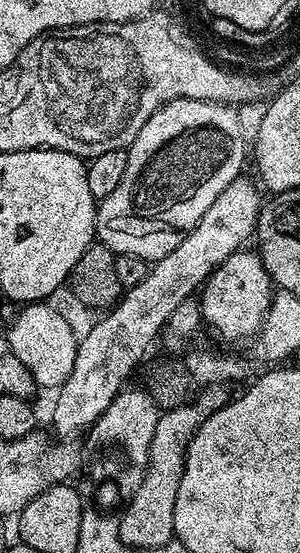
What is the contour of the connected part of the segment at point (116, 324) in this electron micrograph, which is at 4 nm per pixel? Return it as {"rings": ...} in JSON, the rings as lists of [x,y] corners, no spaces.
{"rings":[[[242,175],[227,183],[223,191],[215,198],[215,203],[207,207],[203,219],[195,223],[195,227],[166,257],[152,262],[147,279],[138,283],[136,287],[124,290],[123,296],[112,309],[104,314],[102,321],[97,321],[77,342],[75,365],[71,369],[70,377],[56,390],[57,402],[53,405],[53,425],[61,435],[71,435],[82,429],[86,430],[107,411],[112,401],[126,388],[129,376],[137,369],[137,364],[145,357],[145,352],[153,345],[153,340],[162,336],[162,330],[171,319],[172,312],[188,297],[194,296],[204,286],[205,280],[217,270],[227,258],[235,255],[240,249],[250,244],[256,234],[257,221],[261,218],[263,204],[262,190],[258,182],[248,175]]]}

